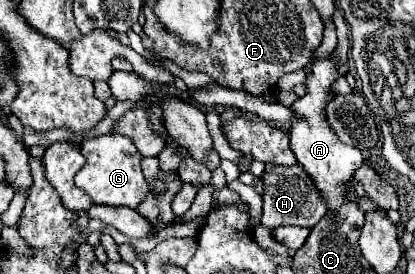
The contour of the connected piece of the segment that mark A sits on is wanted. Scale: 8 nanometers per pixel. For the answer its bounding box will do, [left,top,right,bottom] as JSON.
[290,53,364,211]

